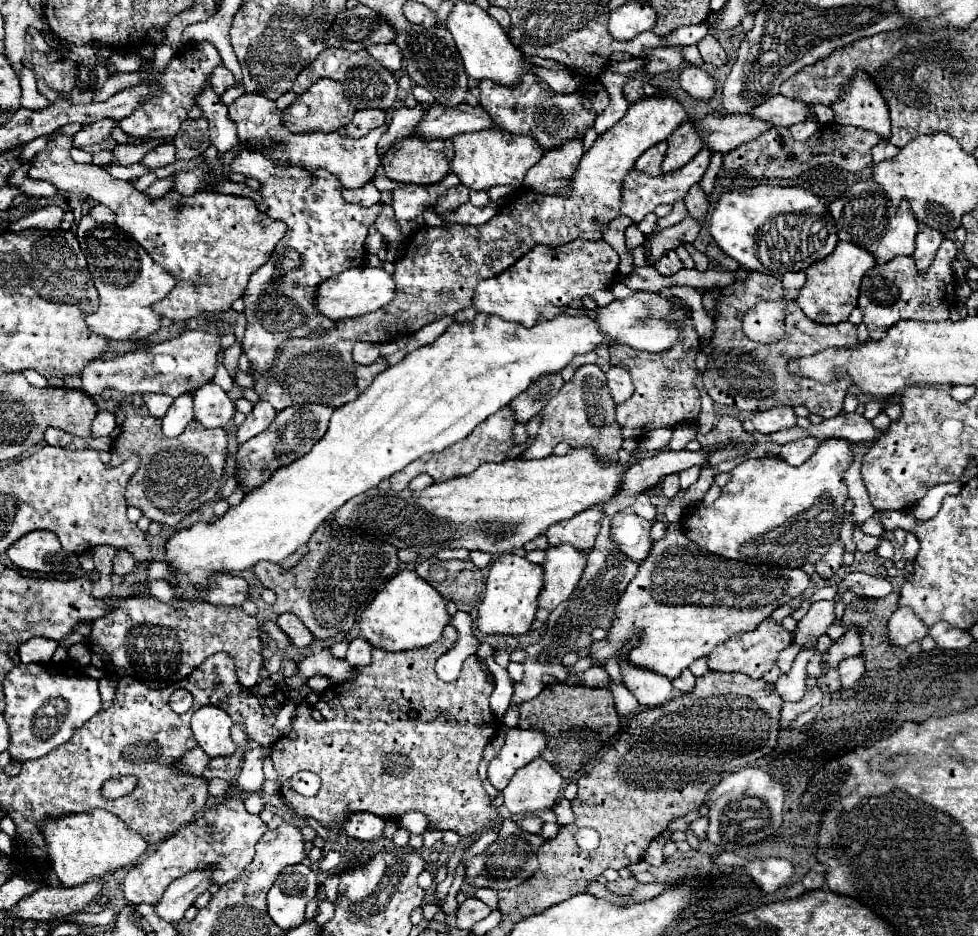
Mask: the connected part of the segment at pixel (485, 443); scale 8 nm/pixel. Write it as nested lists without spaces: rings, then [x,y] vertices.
[[[501,408],[501,412],[495,412],[493,416],[489,416],[489,420],[485,420],[483,424],[479,424],[465,440],[445,448],[445,452],[439,454],[425,454],[421,458],[417,458],[413,464],[405,466],[405,470],[397,472],[391,476],[391,488],[395,492],[401,492],[409,486],[411,478],[415,478],[417,474],[425,472],[429,474],[435,482],[445,482],[451,480],[455,476],[465,476],[471,474],[477,466],[485,464],[485,462],[503,462],[509,458],[511,448],[515,448],[517,444],[513,444],[513,424],[515,424],[515,416],[513,416],[513,408]]]

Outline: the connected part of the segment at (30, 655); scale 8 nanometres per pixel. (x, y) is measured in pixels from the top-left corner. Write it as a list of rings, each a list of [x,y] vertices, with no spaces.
[[[33,638],[33,640],[27,640],[25,644],[19,646],[19,658],[21,662],[29,664],[29,662],[37,662],[37,664],[45,664],[45,662],[51,662],[51,656],[53,652],[57,650],[57,642],[55,640],[49,640],[49,638]]]

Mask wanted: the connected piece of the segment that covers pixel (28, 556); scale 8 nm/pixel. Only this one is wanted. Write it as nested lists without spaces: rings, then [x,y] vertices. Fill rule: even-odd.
[[[37,530],[21,536],[9,550],[9,560],[23,570],[51,572],[51,574],[73,574],[79,568],[77,554],[65,552],[59,538],[53,532]]]

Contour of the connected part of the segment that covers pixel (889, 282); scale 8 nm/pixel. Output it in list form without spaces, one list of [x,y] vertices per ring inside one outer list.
[[[945,238],[937,250],[931,268],[923,274],[915,270],[915,260],[897,256],[887,264],[873,266],[861,282],[857,308],[863,312],[863,322],[873,340],[885,336],[885,332],[899,320],[947,320],[949,308],[955,302],[955,278],[951,274],[951,262],[957,256],[957,246],[951,238]]]

